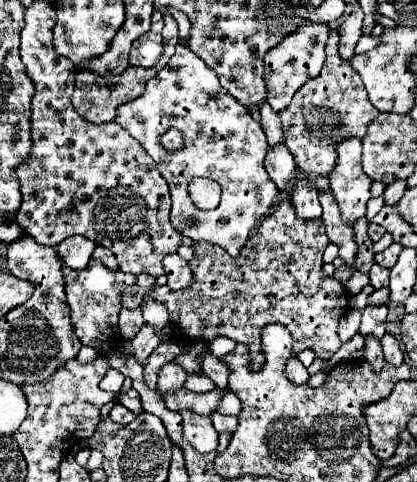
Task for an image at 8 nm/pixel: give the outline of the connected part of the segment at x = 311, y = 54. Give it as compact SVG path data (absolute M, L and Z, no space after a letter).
M305 22L293 34L287 34L269 54L265 54L265 86L267 86L267 102L275 112L281 112L291 102L293 94L309 80L315 78L325 62L325 42L329 36L327 24Z

